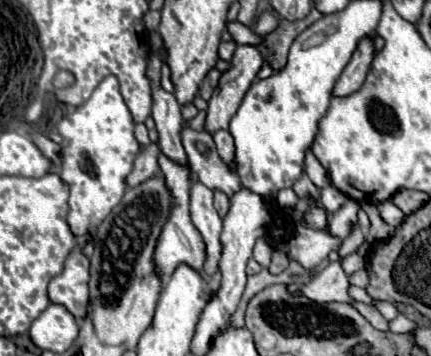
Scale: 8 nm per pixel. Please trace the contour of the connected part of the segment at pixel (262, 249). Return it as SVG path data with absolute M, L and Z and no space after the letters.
M257 242L255 248L253 248L253 258L261 264L261 266L269 266L271 262L271 248L265 244L265 242Z

